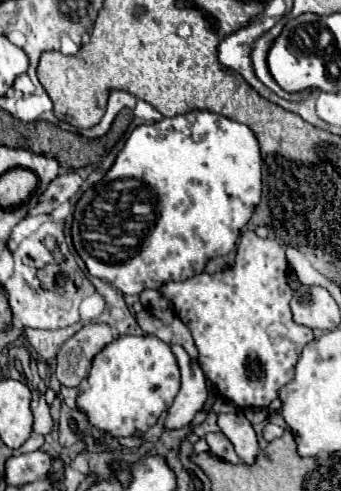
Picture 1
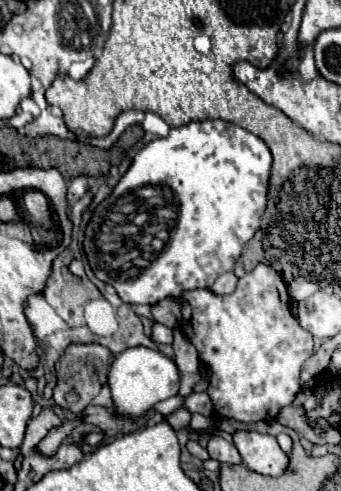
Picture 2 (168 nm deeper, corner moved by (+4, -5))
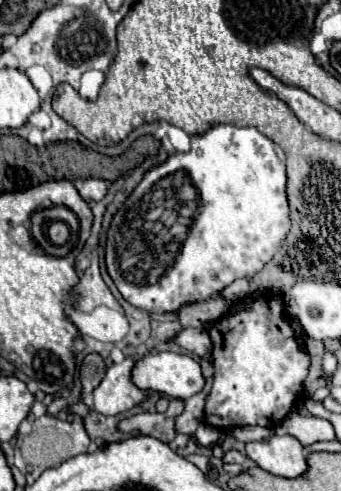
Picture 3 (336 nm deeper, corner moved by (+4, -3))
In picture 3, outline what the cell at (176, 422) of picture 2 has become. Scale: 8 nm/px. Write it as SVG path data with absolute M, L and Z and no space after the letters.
M172 400L164 414L142 412L142 414L124 418L124 420L118 422L118 430L124 432L124 434L130 434L130 432L136 430L136 432L140 432L144 436L152 436L160 442L172 442L174 436L176 436L174 418L178 414L182 414L182 410L184 410L184 402L182 400Z

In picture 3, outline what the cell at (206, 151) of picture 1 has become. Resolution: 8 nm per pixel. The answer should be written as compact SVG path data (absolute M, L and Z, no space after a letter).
M218 124L218 126L210 128L206 134L192 138L190 152L172 154L162 166L150 170L144 176L144 180L138 184L138 188L132 192L132 196L126 200L126 204L118 210L118 214L112 220L112 226L108 230L108 244L106 244L106 266L108 266L108 274L112 276L114 284L120 290L120 294L132 306L142 308L146 312L160 312L160 314L178 312L186 304L220 298L222 290L238 278L250 280L282 248L282 244L286 242L288 230L290 230L290 218L288 218L288 196L286 196L286 158L284 158L282 148L278 144L274 144L270 138L266 138L264 134L260 134L256 128L238 128L232 124Z

